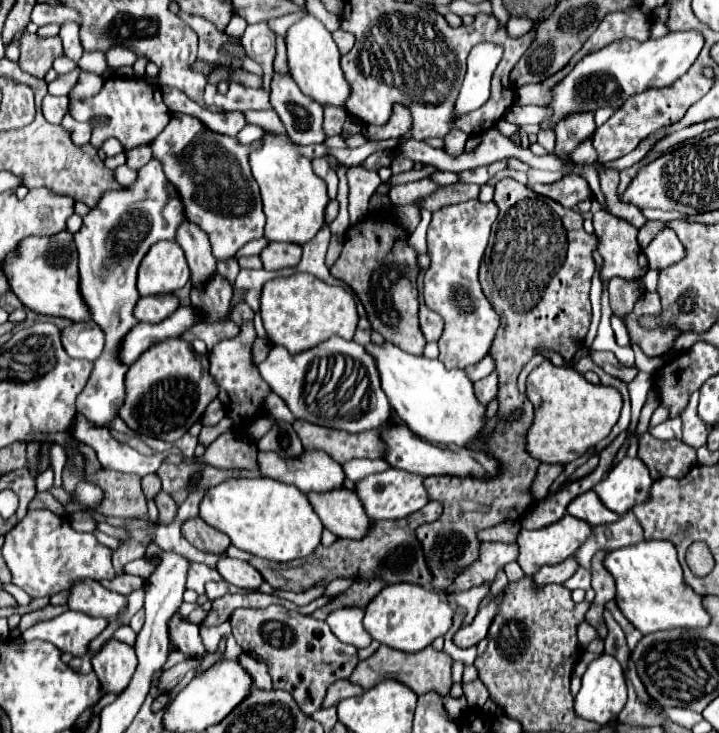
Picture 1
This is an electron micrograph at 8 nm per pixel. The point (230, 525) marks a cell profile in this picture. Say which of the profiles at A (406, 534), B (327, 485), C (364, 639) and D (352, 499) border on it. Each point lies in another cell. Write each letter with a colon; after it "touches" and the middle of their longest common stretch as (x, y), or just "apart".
A: touches (288, 560)
B: touches (285, 483)
C: apart
D: touches (315, 511)

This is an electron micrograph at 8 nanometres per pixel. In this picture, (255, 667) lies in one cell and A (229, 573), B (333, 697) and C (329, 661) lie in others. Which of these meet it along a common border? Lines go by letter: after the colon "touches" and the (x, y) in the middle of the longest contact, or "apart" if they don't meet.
A: apart
B: apart
C: touches (262, 663)

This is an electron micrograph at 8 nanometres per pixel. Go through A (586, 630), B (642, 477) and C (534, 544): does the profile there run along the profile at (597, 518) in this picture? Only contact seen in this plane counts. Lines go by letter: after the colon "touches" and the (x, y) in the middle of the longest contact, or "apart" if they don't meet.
A: apart
B: touches (604, 504)
C: touches (580, 518)

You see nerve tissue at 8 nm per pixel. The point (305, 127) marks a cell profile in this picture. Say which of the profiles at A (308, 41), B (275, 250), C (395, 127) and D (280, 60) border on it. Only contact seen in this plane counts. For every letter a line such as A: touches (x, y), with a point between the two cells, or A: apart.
A: touches (302, 91)
B: apart
C: apart
D: touches (281, 73)

